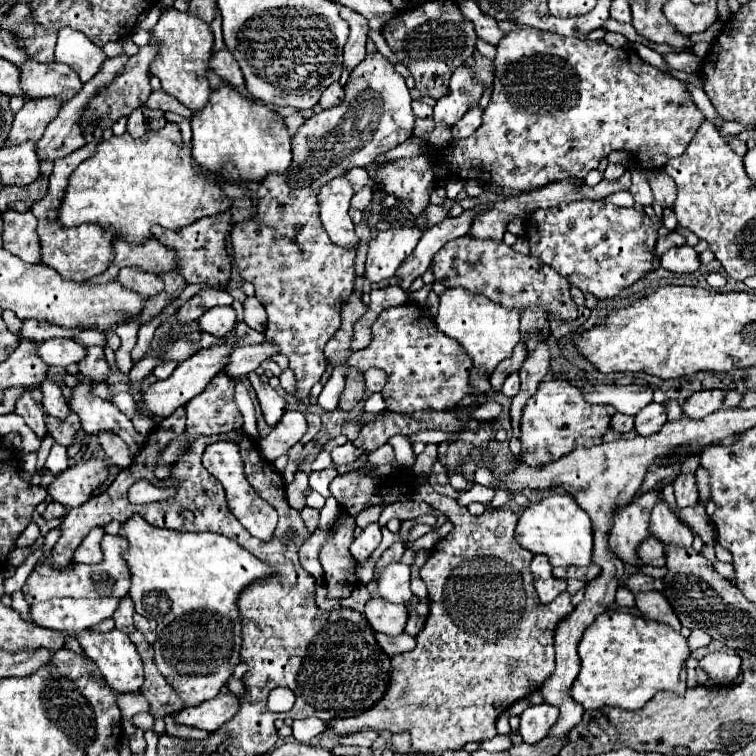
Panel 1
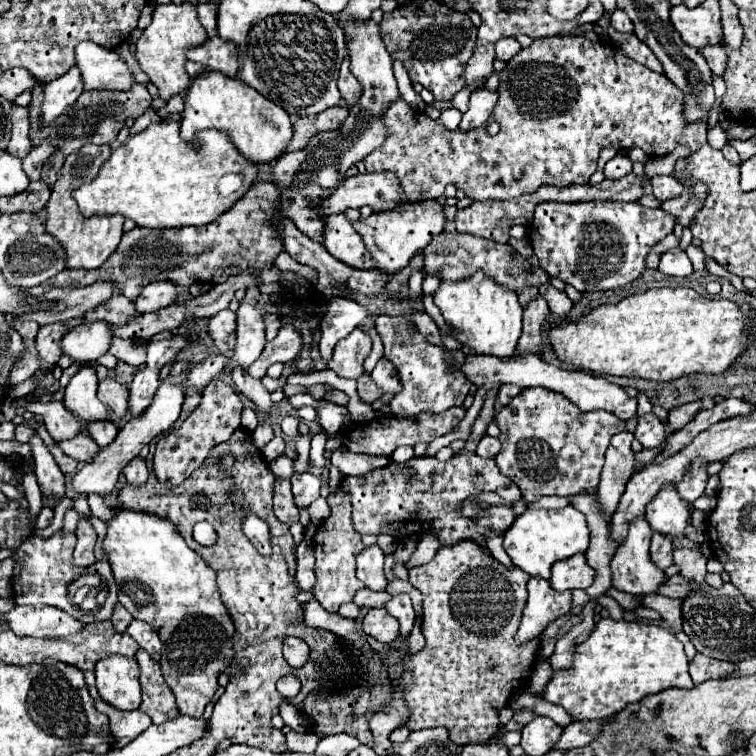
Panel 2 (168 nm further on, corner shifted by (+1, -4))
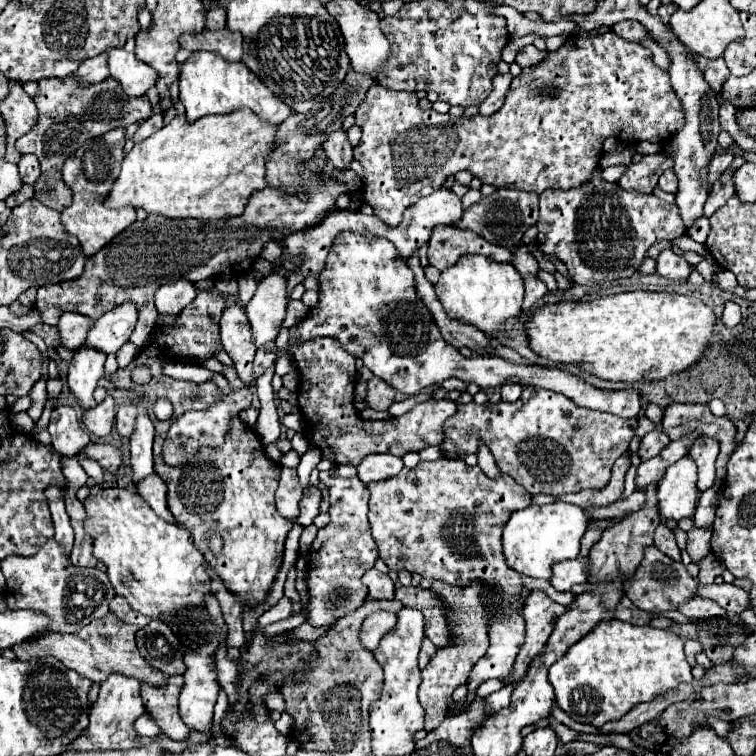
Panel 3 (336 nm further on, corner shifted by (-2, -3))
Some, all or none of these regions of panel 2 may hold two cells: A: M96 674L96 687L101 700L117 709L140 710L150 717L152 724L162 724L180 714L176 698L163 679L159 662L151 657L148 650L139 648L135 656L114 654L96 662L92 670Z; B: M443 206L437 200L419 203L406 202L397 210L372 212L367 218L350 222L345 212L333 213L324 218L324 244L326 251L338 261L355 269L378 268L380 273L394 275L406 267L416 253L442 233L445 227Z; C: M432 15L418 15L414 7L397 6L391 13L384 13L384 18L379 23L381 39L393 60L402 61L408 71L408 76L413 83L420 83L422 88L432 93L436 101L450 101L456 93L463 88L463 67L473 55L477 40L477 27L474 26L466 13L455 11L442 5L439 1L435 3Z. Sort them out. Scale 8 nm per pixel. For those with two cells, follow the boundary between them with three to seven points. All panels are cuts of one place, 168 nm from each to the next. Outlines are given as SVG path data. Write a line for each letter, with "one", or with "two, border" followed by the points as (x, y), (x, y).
A: two, border (135, 656), (134, 658), (139, 667), (138, 681), (141, 698), (138, 705), (139, 709)
B: two, border (353, 222), (353, 228), (361, 237), (376, 267)
C: one

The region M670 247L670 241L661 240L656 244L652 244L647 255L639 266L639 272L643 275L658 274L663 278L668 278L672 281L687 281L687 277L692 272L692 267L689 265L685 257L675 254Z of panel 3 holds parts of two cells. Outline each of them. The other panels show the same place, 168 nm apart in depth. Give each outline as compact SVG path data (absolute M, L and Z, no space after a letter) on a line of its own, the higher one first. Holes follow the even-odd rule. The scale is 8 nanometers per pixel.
M661 240L656 244L652 244L649 250L647 250L647 255L643 259L642 264L639 266L639 272L643 275L650 275L656 273L656 260L662 250L670 247L670 241Z
M669 247L660 252L656 260L656 274L672 281L686 282L692 272L692 267L685 257L682 258L671 249Z

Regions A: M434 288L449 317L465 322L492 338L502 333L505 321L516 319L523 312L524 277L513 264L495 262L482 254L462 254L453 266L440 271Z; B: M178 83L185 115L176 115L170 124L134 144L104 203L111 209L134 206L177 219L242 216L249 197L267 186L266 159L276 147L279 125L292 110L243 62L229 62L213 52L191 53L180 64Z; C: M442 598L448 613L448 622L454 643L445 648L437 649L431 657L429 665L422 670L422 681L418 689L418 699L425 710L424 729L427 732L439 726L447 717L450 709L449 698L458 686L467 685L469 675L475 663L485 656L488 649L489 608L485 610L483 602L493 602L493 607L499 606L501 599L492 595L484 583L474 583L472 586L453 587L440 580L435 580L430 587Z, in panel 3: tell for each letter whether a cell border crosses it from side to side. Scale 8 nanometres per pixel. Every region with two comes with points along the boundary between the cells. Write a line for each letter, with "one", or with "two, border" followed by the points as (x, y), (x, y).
A: one
B: two, border (185, 114), (189, 121), (194, 121), (207, 114), (248, 107), (265, 121), (278, 125)
C: one

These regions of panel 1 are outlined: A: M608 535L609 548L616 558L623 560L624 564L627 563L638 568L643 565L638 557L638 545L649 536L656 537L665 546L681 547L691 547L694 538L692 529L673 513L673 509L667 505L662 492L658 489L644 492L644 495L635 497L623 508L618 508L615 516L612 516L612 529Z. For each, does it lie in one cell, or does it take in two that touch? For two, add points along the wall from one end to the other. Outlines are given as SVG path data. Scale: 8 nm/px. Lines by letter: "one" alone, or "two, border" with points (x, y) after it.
A: two, border (661, 495), (650, 510), (649, 532), (651, 535)

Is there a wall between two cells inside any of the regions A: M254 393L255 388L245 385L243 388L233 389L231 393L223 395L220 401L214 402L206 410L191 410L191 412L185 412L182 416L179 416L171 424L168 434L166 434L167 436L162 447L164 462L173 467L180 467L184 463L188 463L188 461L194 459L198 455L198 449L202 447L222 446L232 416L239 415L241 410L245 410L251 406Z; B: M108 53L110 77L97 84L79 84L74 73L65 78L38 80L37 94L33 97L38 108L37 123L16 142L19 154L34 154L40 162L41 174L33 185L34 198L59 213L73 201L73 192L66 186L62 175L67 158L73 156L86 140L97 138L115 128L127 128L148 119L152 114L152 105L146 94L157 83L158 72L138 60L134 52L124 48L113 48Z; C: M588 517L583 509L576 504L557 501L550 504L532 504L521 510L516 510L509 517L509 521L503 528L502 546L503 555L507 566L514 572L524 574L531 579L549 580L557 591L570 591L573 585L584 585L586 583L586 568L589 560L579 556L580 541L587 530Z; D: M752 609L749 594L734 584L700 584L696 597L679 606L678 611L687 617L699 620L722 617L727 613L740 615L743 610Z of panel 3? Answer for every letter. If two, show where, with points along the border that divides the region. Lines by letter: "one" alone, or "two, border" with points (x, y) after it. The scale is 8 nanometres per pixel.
A: one
B: two, border (109, 77), (116, 80), (129, 96), (145, 97)
C: two, border (578, 556), (557, 561), (551, 567), (549, 579)
D: two, border (697, 595), (713, 599), (726, 611)

